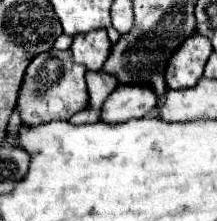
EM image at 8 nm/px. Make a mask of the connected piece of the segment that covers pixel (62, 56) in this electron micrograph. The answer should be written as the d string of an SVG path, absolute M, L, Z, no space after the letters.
M51 48L49 52L35 56L25 72L25 78L19 90L17 106L19 106L23 124L35 126L51 120L69 120L75 112L83 110L89 100L87 86L85 86L85 72L87 72L85 66L73 60L71 50Z

